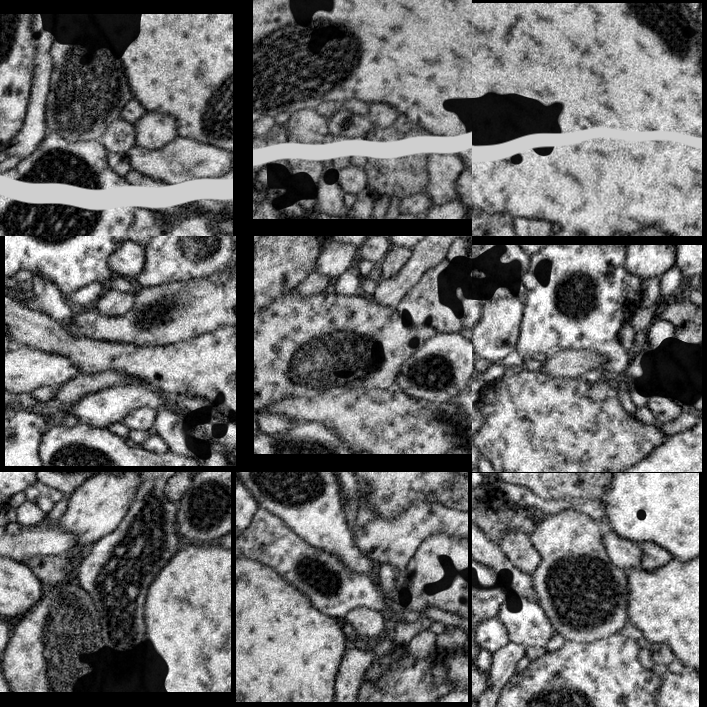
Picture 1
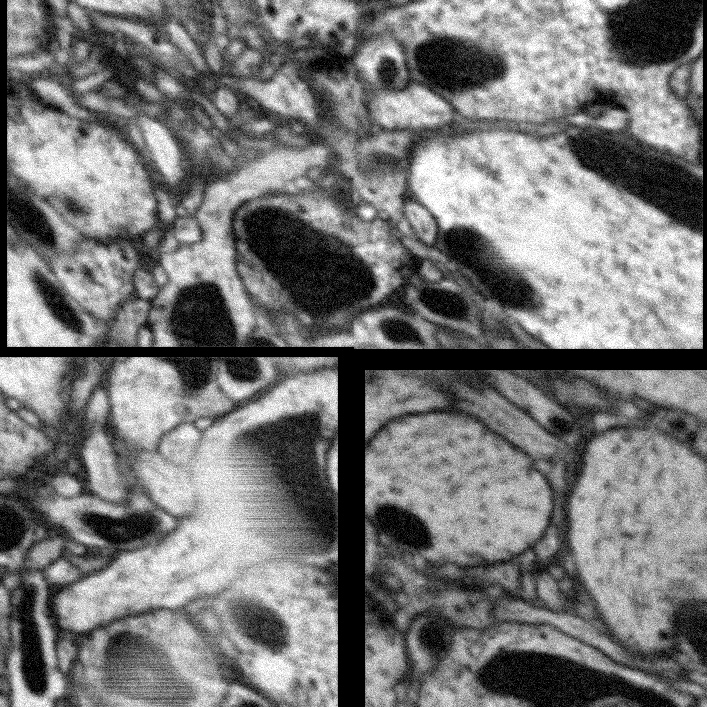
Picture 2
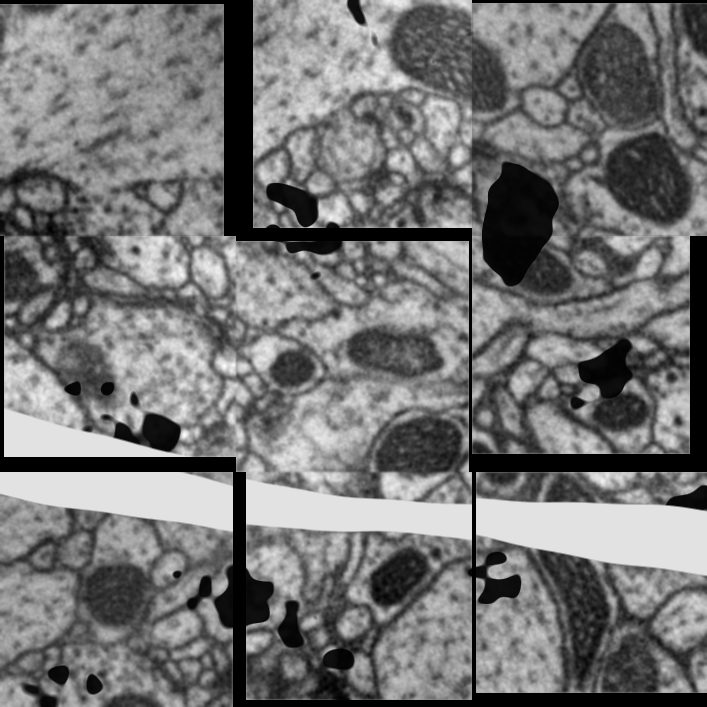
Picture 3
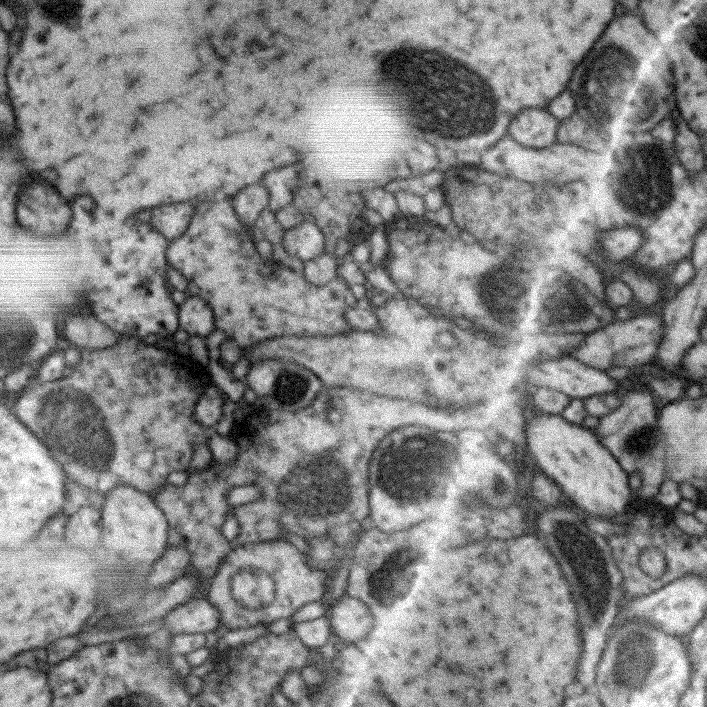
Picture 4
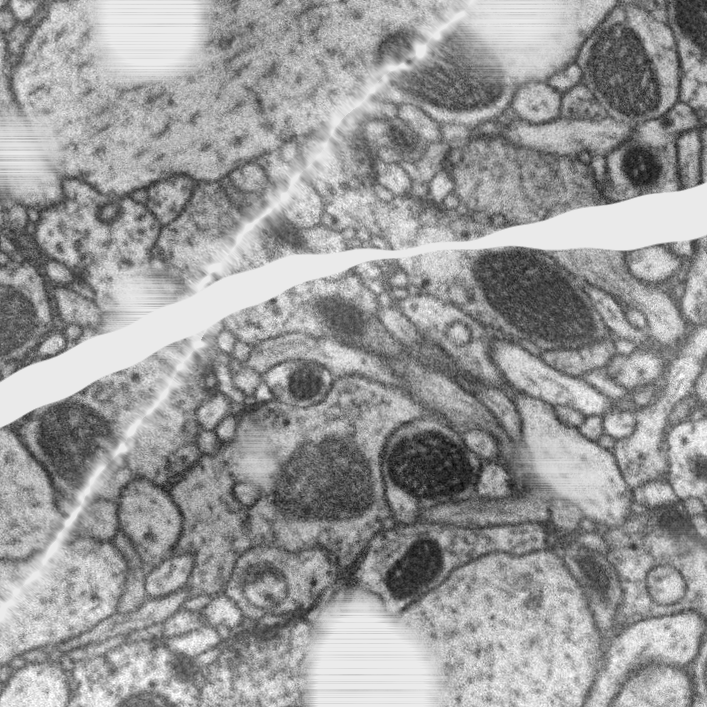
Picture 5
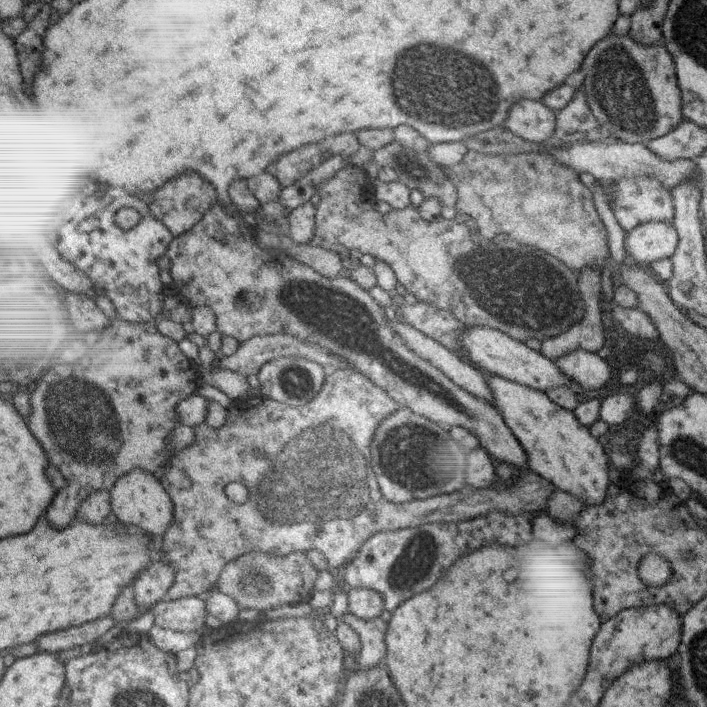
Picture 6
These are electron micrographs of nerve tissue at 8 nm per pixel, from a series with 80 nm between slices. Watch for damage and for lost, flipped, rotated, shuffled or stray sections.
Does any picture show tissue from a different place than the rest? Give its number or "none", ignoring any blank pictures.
2

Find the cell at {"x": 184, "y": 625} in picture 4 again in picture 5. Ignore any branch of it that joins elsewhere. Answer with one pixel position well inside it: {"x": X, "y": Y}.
{"x": 223, "y": 612}

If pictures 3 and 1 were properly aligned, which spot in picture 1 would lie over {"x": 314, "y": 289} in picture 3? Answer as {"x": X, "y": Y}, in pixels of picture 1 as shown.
{"x": 411, "y": 292}

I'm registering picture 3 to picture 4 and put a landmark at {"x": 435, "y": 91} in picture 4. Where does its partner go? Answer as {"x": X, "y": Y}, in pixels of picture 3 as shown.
{"x": 460, "y": 50}

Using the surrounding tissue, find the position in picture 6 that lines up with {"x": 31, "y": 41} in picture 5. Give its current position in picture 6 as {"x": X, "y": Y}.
{"x": 38, "y": 38}

